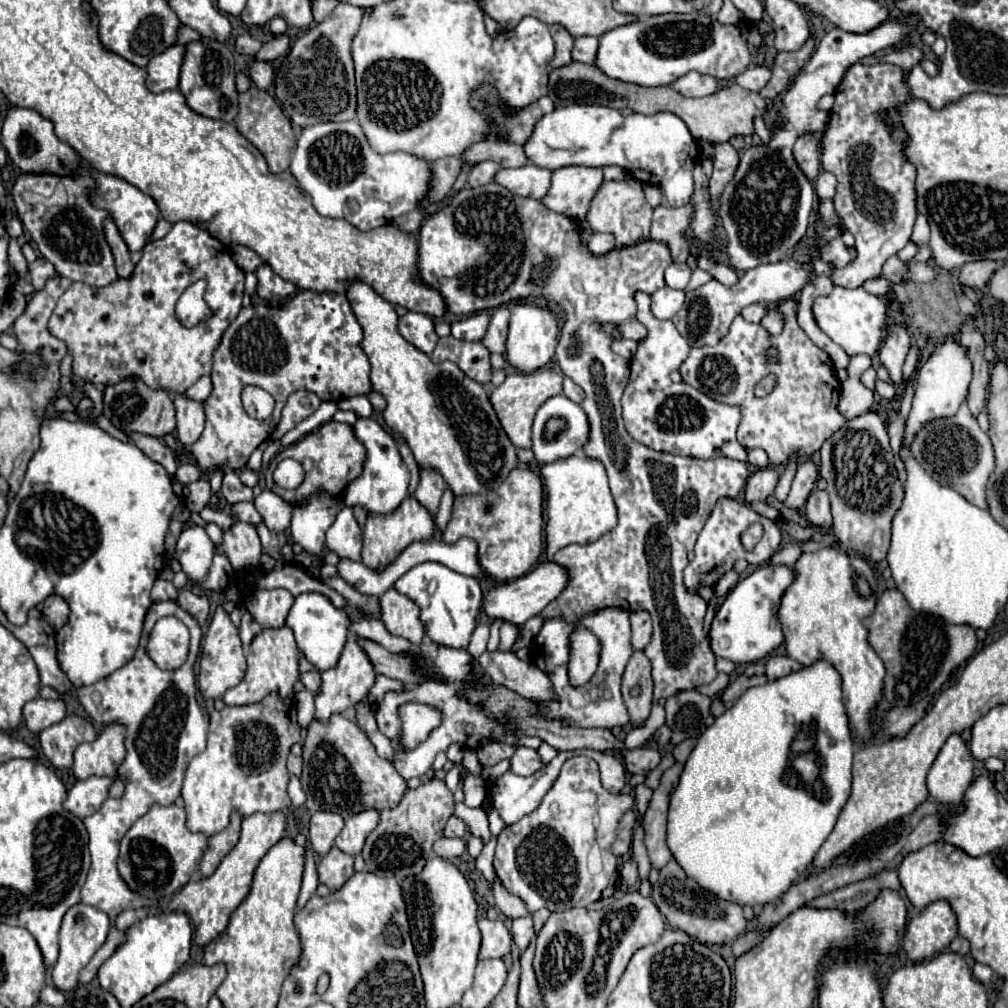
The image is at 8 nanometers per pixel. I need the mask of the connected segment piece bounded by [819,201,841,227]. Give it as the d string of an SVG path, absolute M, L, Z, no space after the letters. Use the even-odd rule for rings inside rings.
M823 201L823 203L819 205L819 213L821 213L821 217L823 217L827 223L831 223L831 225L839 225L839 227L841 227L841 219L837 217L837 213L835 213L831 201Z

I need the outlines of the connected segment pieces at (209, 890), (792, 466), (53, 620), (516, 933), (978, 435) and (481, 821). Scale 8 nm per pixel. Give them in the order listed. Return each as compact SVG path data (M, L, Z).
M253 813L243 819L241 827L241 839L239 843L231 849L231 853L219 863L213 875L201 877L195 881L189 881L179 893L173 895L169 901L169 911L183 911L189 915L191 925L195 927L195 943L197 945L207 945L213 941L229 921L229 915L235 911L235 907L245 899L253 871L261 857L285 835L285 817L283 813Z
M791 461L785 471L781 473L779 477L779 483L777 483L777 499L783 501L789 493L789 487L791 487L791 481L793 481L793 475L795 475L795 469L797 469L797 461Z
M49 595L43 601L43 615L55 629L61 629L67 623L67 617L69 617L69 605L65 603L63 597Z
M519 917L519 919L513 919L511 933L513 933L513 939L515 939L517 947L519 947L521 951L525 951L527 945L531 943L531 939L535 937L533 919L531 919L531 917Z
M961 403L959 411L953 417L943 417L943 419L931 419L931 423L925 423L913 439L911 453L923 469L943 485L949 485L951 489L959 491L969 503L987 509L985 503L985 485L987 479L995 467L993 459L993 447L991 439L981 427L977 425L977 419L971 415L967 403Z
M456 803L453 815L465 821L465 825L469 827L473 837L479 837L483 843L489 841L491 831L489 831L487 813L485 813L483 807L467 807L465 803Z

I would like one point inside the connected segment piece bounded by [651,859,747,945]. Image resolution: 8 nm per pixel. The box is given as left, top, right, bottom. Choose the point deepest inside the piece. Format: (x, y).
(711, 920)

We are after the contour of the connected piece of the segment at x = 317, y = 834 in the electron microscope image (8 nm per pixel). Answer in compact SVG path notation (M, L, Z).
M317 811L309 823L309 843L311 849L319 855L325 855L331 847L339 831L343 829L343 819L337 813Z

